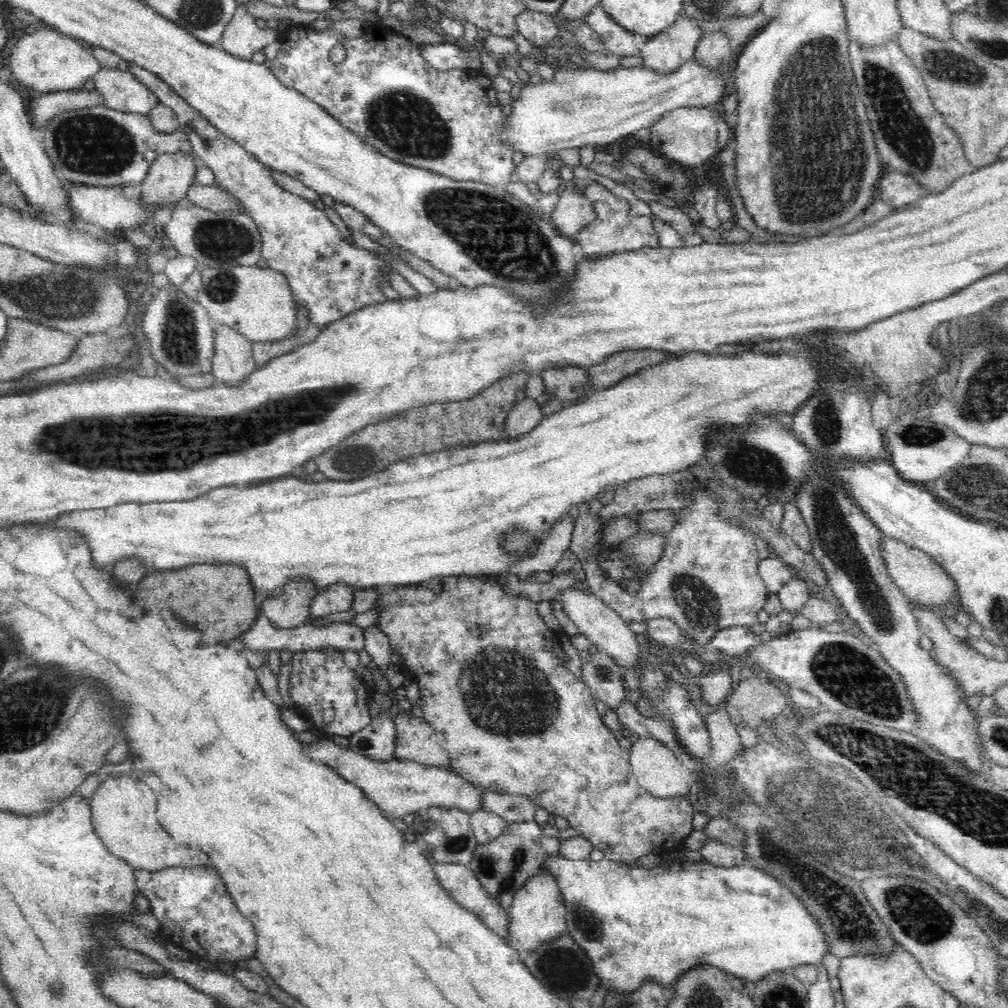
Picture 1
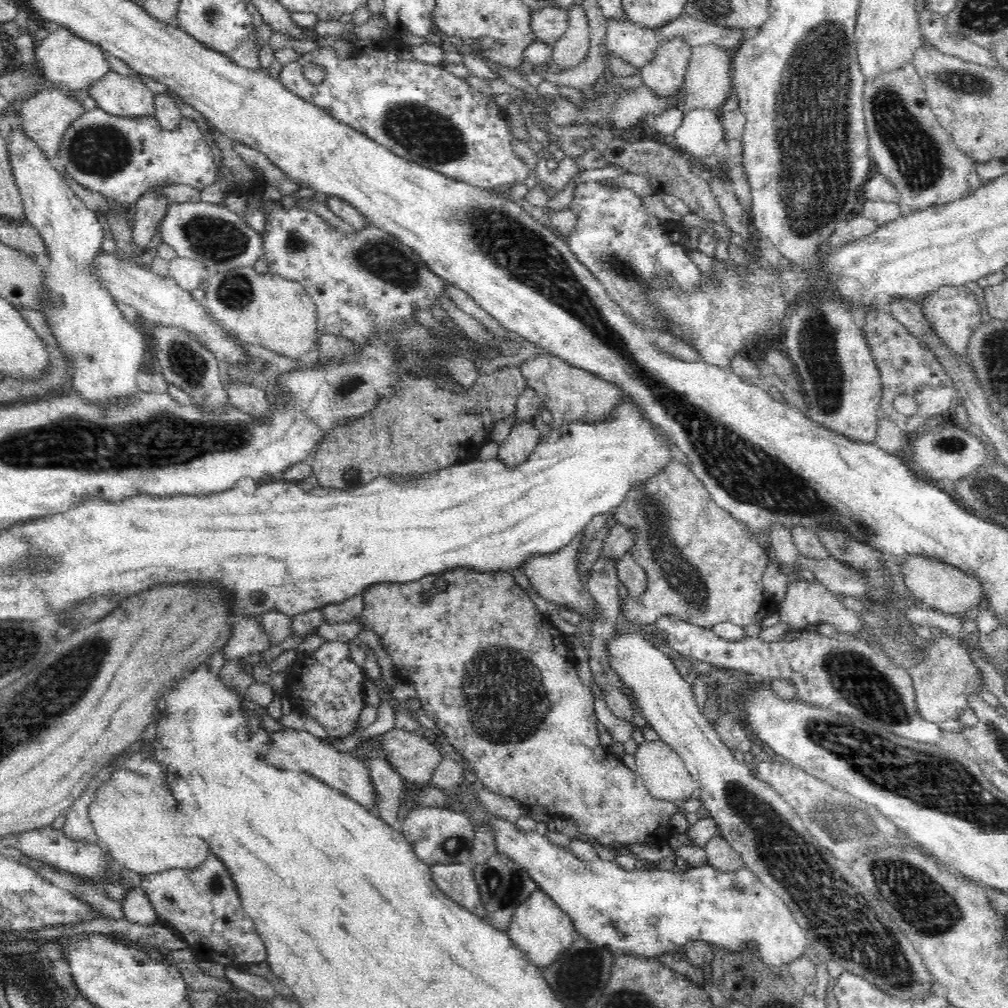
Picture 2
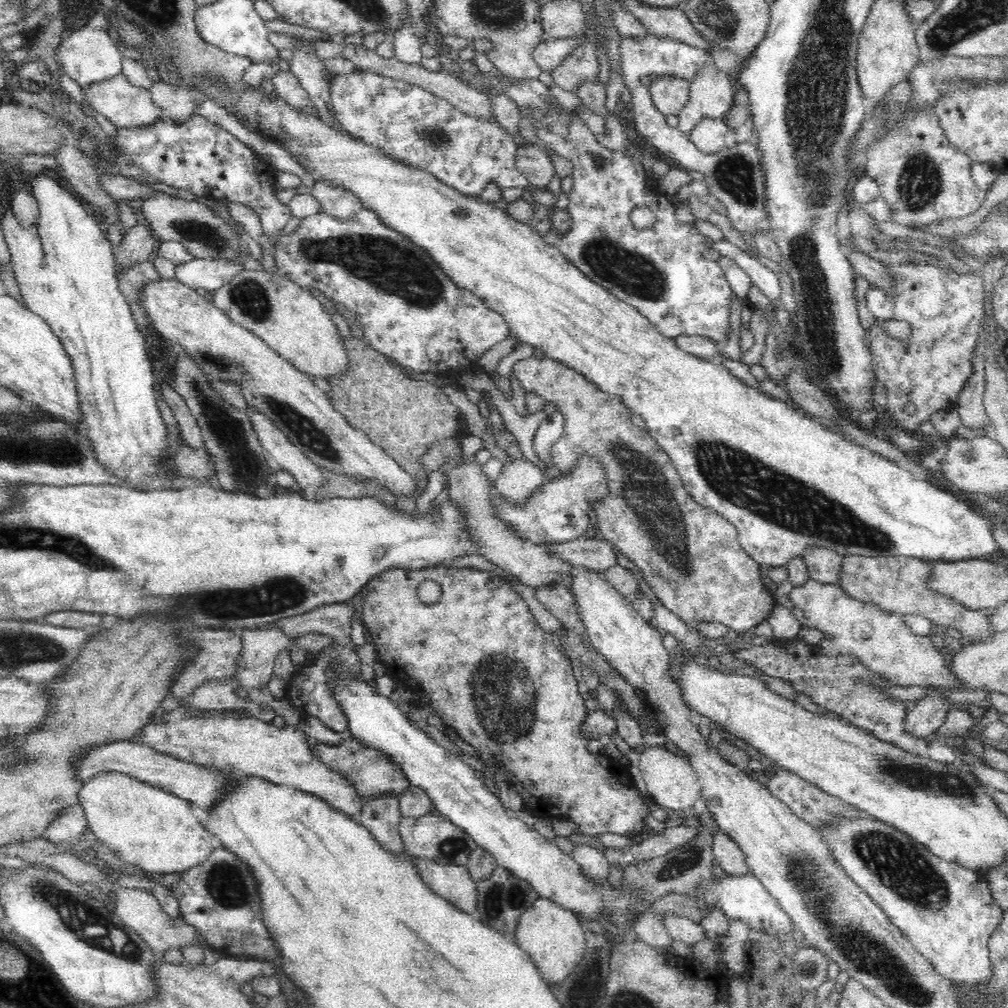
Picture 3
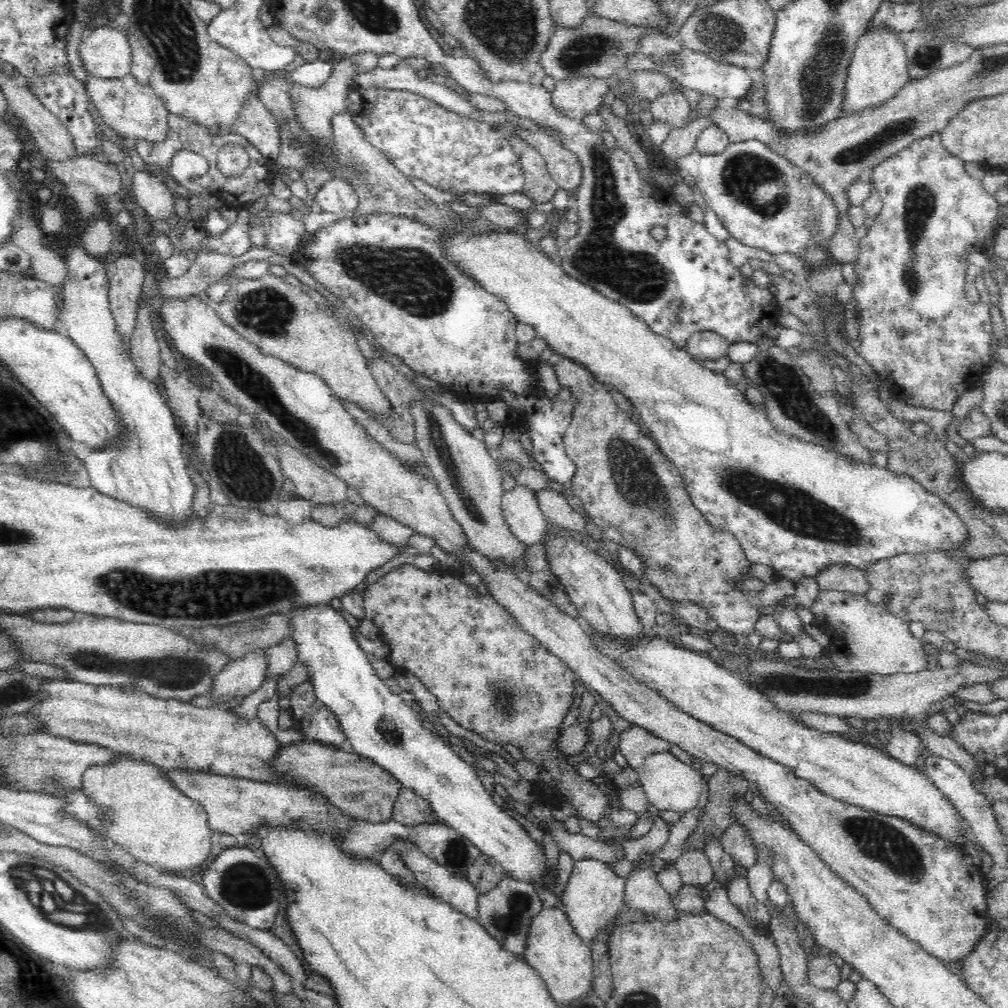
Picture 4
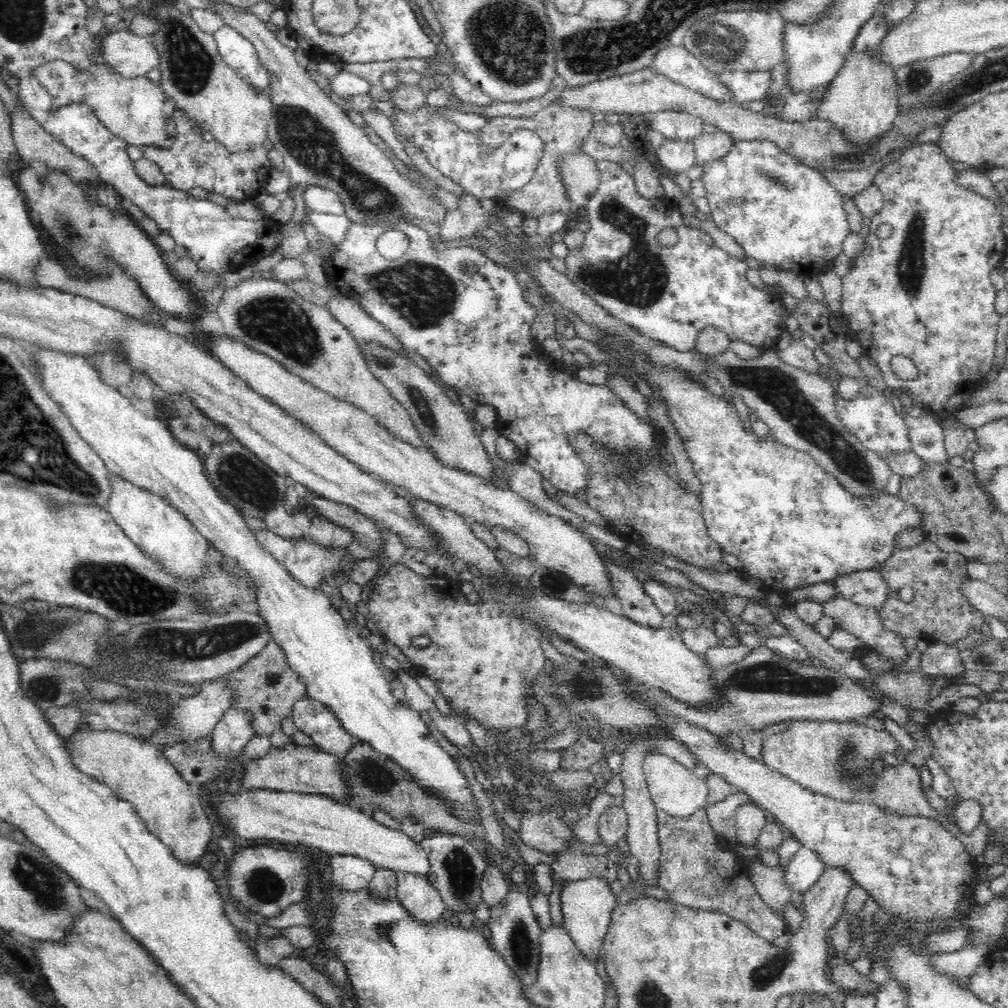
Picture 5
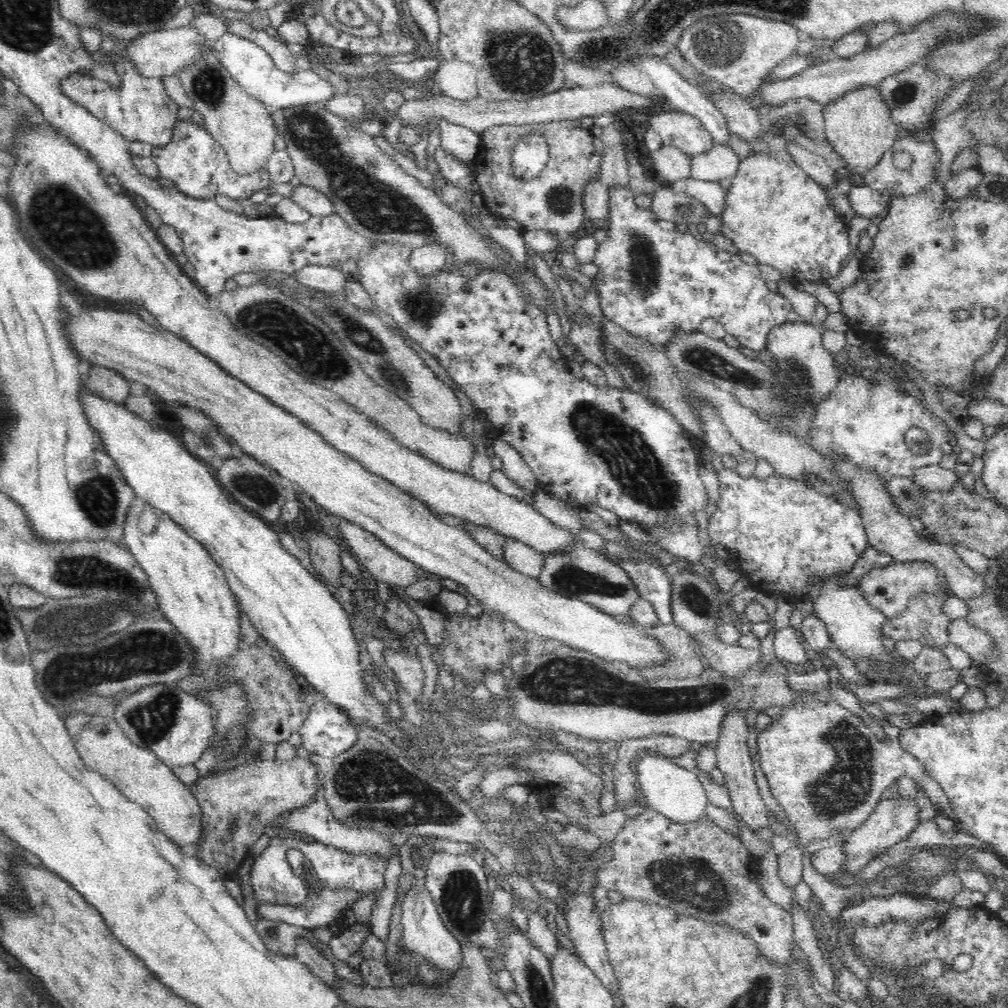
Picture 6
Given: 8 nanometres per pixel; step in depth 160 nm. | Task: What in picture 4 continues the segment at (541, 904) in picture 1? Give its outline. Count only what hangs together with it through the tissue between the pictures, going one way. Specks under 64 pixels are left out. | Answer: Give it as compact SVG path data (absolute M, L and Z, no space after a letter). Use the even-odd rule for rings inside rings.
M544 908L530 924L525 961L540 975L558 1006L576 1003L592 990L593 958L591 946L576 935L574 927L562 908Z

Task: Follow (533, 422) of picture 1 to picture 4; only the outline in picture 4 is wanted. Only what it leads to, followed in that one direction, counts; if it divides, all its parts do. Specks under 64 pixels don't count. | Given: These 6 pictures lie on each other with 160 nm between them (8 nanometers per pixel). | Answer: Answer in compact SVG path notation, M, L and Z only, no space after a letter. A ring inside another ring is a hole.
M516 484L502 495L501 507L510 531L524 547L535 546L548 534L549 520L542 514L533 488Z

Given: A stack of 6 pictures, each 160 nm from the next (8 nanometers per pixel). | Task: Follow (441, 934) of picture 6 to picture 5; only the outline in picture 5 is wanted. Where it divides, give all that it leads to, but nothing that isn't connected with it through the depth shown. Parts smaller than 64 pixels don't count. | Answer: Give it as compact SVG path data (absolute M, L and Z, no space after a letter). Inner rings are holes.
M397 873L397 898L416 921L438 922L446 916L446 905L427 876Z

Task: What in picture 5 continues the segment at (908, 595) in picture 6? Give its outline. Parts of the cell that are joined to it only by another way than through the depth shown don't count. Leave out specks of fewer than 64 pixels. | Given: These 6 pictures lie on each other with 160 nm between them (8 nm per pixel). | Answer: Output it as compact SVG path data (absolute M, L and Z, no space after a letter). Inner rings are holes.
M861 570L838 576L836 592L858 605L880 610L888 598L888 583L879 570Z

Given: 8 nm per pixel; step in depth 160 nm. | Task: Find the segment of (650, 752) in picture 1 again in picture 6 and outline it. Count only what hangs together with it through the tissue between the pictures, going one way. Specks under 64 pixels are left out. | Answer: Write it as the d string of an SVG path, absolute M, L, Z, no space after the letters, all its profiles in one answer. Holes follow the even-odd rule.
M650 754L640 758L636 764L636 772L646 804L660 814L679 823L696 822L705 814L709 802L697 773L676 765L673 760L665 759L662 755Z

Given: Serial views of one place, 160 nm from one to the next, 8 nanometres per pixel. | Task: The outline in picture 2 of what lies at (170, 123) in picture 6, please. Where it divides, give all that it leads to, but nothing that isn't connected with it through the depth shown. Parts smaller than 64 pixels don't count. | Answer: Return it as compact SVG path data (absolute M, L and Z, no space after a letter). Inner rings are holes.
M111 71L89 86L89 94L100 110L104 110L112 116L154 117L155 114L155 94L146 87L146 84L142 83L140 77L122 76Z

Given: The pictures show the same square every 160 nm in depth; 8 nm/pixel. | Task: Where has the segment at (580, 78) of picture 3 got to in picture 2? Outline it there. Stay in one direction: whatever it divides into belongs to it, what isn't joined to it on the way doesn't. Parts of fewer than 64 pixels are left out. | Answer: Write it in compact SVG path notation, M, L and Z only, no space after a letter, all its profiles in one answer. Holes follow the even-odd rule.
M574 4L568 10L568 28L556 42L551 67L557 71L576 69L586 61L590 48L590 24L587 12Z

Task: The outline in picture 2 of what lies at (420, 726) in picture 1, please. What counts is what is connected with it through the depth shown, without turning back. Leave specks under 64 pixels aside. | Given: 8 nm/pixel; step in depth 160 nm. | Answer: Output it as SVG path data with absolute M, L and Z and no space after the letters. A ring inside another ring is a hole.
M390 729L384 734L366 738L357 750L351 752L360 760L366 759L372 748L379 746L383 750L383 757L392 765L392 768L401 776L404 781L410 783L427 783L432 778L432 773L442 762L440 750L430 743L423 736L403 729Z

